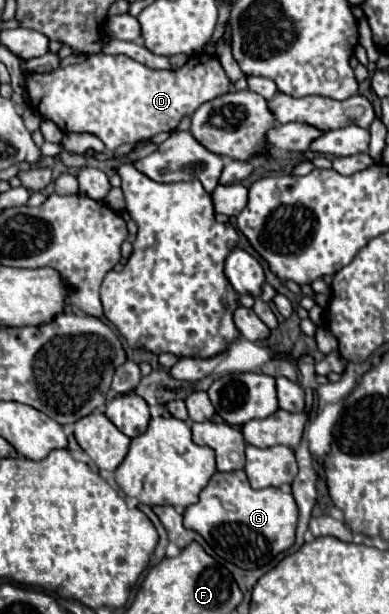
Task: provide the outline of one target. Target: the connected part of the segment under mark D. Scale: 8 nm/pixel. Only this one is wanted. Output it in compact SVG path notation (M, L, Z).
M201 53L191 57L177 71L157 71L143 63L133 61L127 55L91 55L85 63L67 65L51 73L29 73L25 61L21 59L21 71L25 75L29 105L43 117L53 121L63 133L91 133L99 137L109 151L123 143L135 143L151 139L163 131L171 131L179 125L183 115L191 115L199 105L227 93L231 83L217 57Z

